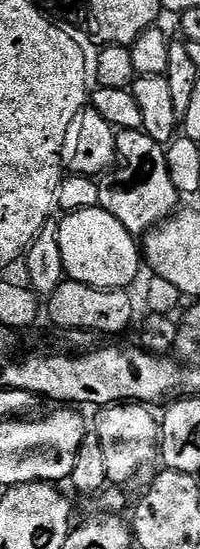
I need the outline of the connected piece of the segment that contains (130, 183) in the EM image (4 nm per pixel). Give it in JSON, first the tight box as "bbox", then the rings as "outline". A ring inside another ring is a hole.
{"bbox":[97,128,179,234],"outline":[[[142,128],[120,130],[117,133],[118,162],[112,172],[97,181],[100,208],[115,215],[115,219],[119,219],[119,223],[123,223],[123,227],[127,227],[127,231],[131,234],[148,233],[150,229],[155,229],[158,223],[173,216],[178,208],[179,194],[175,191],[175,183],[171,183],[171,175],[167,175],[165,150],[166,146],[155,143],[155,139],[151,139],[151,135],[147,135]]]}

